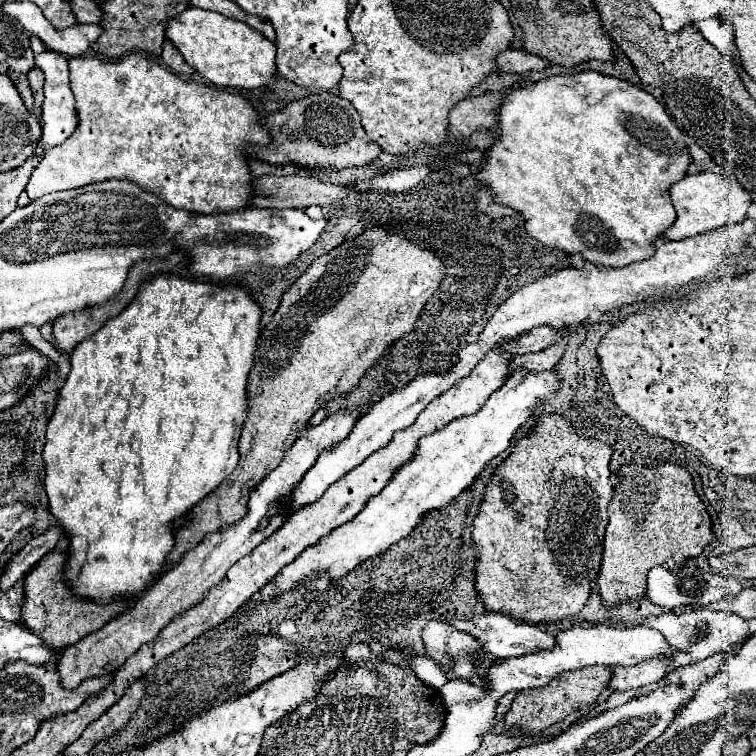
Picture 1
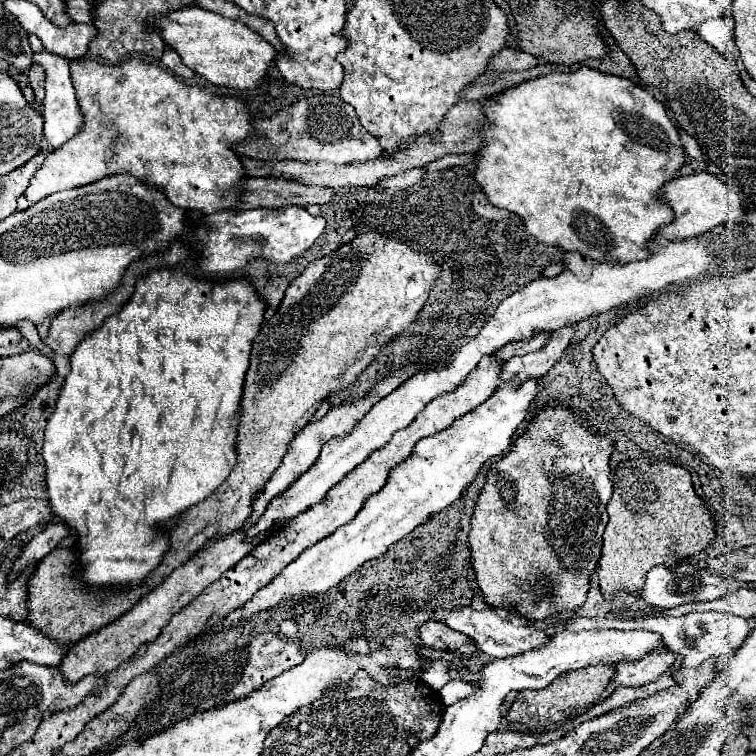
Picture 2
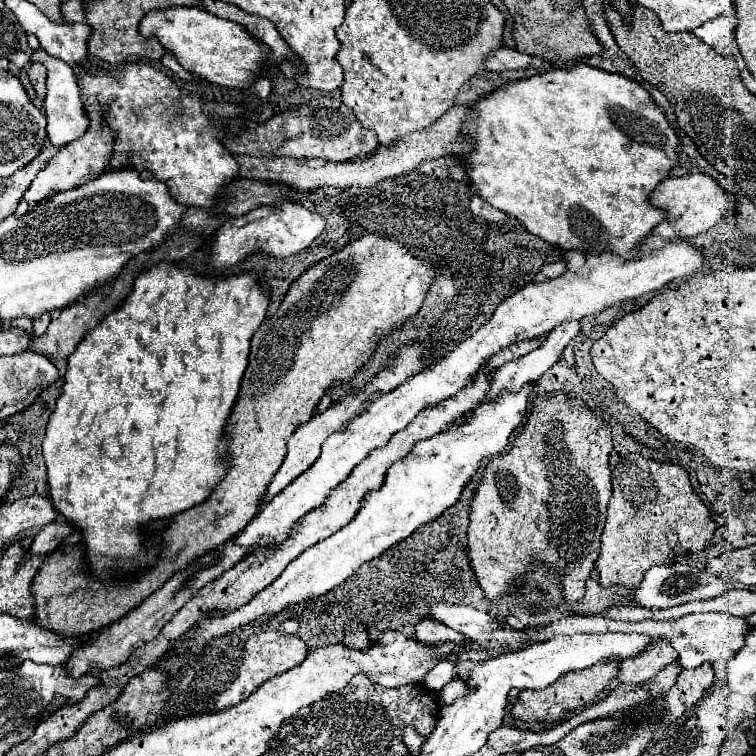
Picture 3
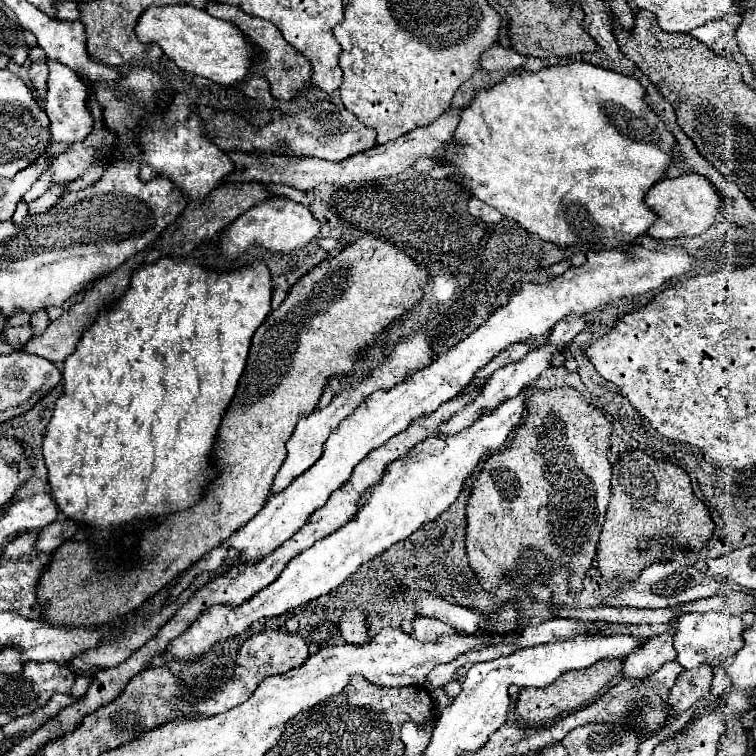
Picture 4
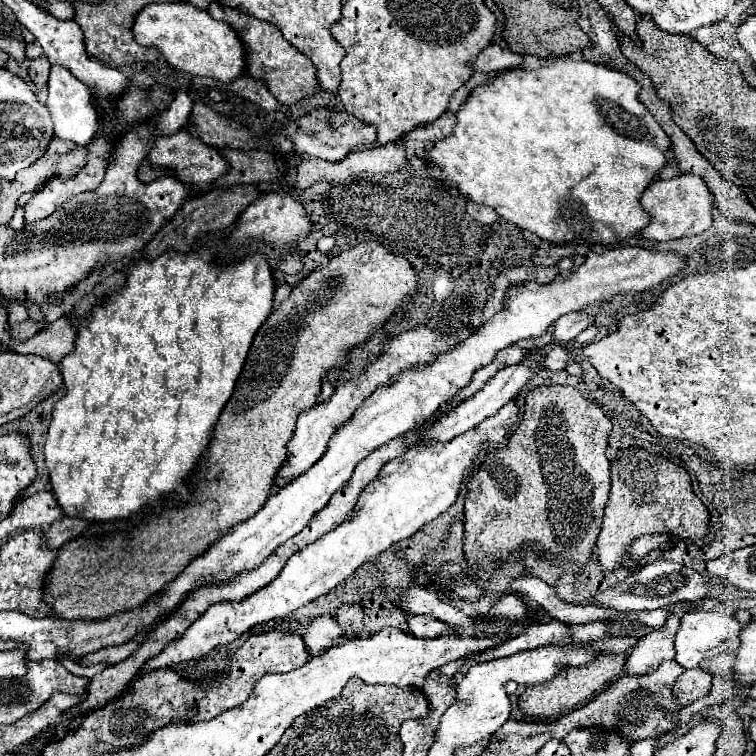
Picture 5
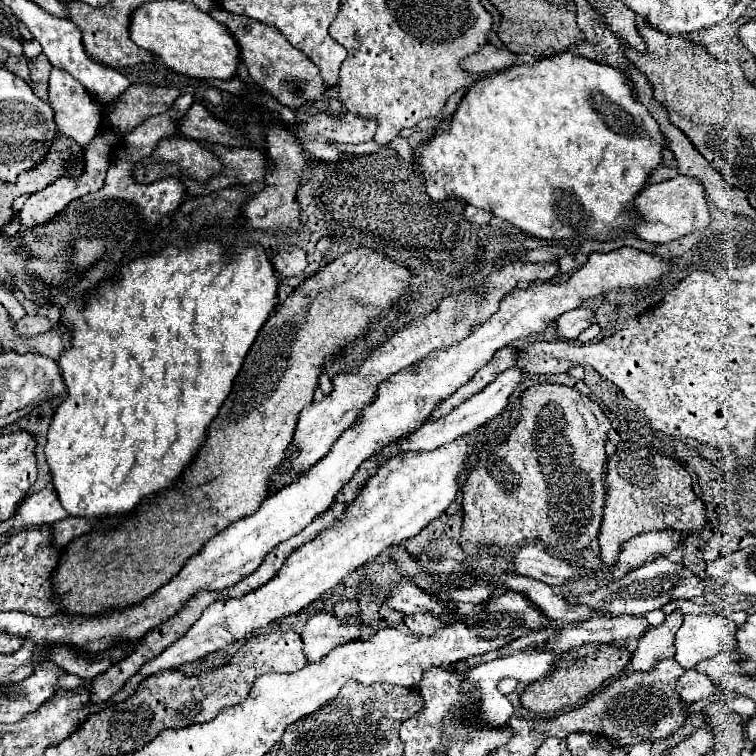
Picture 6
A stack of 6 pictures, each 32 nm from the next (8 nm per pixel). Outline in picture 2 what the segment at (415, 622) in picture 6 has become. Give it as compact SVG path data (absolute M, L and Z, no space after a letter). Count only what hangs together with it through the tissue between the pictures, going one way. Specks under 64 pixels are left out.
M428 620L418 628L418 636L422 640L422 644L426 648L434 648L434 650L448 650L458 654L460 648L468 648L468 636L452 630L450 626L446 626L444 622L438 620Z

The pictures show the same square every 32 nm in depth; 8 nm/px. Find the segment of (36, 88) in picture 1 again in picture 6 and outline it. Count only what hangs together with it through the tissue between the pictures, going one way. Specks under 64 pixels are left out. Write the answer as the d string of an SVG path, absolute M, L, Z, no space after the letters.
M40 54L34 60L30 60L30 78L34 82L46 84L48 82L48 76L50 76L50 70L52 70L52 66L50 66L46 54Z

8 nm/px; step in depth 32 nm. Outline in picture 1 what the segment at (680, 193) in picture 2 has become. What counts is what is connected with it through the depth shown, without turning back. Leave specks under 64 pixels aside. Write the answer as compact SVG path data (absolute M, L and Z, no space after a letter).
M700 172L684 176L670 186L670 200L676 208L676 222L664 232L668 240L684 240L688 236L704 234L708 230L720 228L724 224L738 224L746 218L748 206L752 204L746 190L732 178L724 178L714 172Z

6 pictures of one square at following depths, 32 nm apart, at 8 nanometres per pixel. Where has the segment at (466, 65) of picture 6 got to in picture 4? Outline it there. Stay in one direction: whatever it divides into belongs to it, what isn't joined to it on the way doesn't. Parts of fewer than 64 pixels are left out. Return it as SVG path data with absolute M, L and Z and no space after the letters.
M500 44L488 48L484 56L480 58L480 66L488 72L492 70L518 70L526 62L526 56L514 52L512 48L502 48Z

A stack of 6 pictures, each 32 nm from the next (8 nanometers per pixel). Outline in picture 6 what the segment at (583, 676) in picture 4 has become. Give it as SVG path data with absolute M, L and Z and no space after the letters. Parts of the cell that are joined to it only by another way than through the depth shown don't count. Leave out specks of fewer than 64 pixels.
M588 644L582 648L572 648L570 652L584 656L584 660L580 660L580 664L568 664L568 660L564 660L564 664L560 664L560 668L556 668L556 672L548 676L548 680L540 680L536 684L526 686L520 696L522 706L532 710L534 714L546 714L548 718L556 716L560 710L568 712L576 706L582 706L604 684L604 680L620 676L626 670L628 660L632 658L632 652L628 648L612 648L606 644Z

